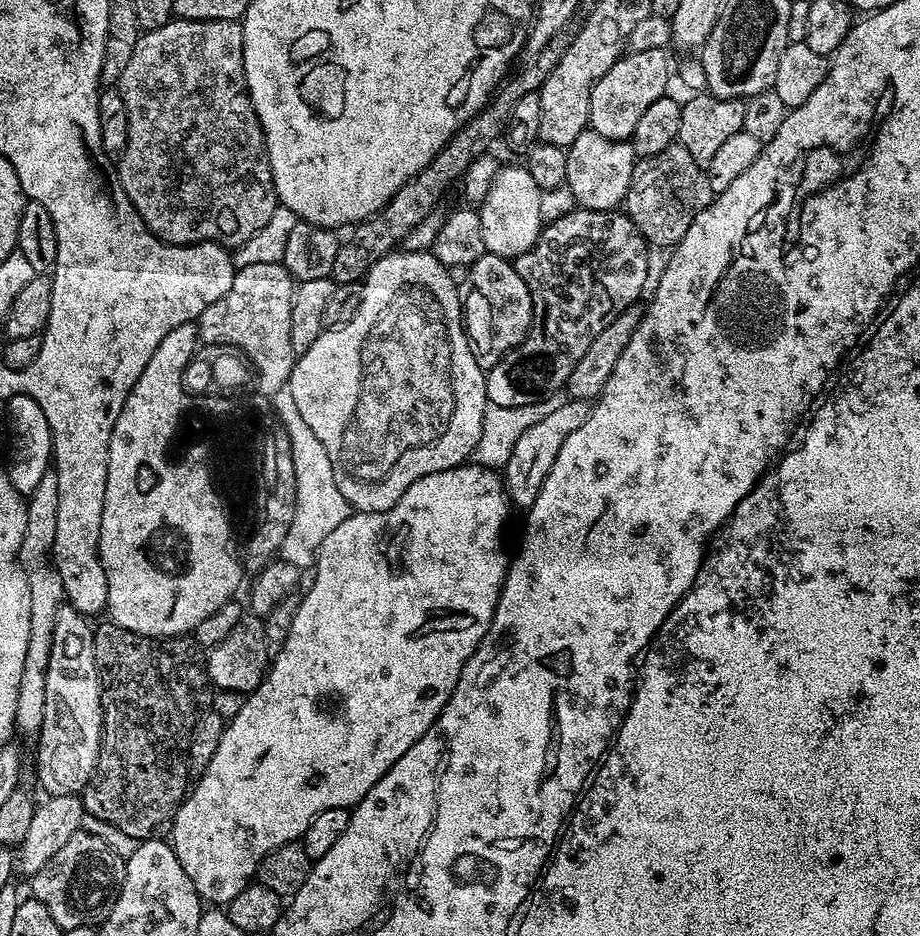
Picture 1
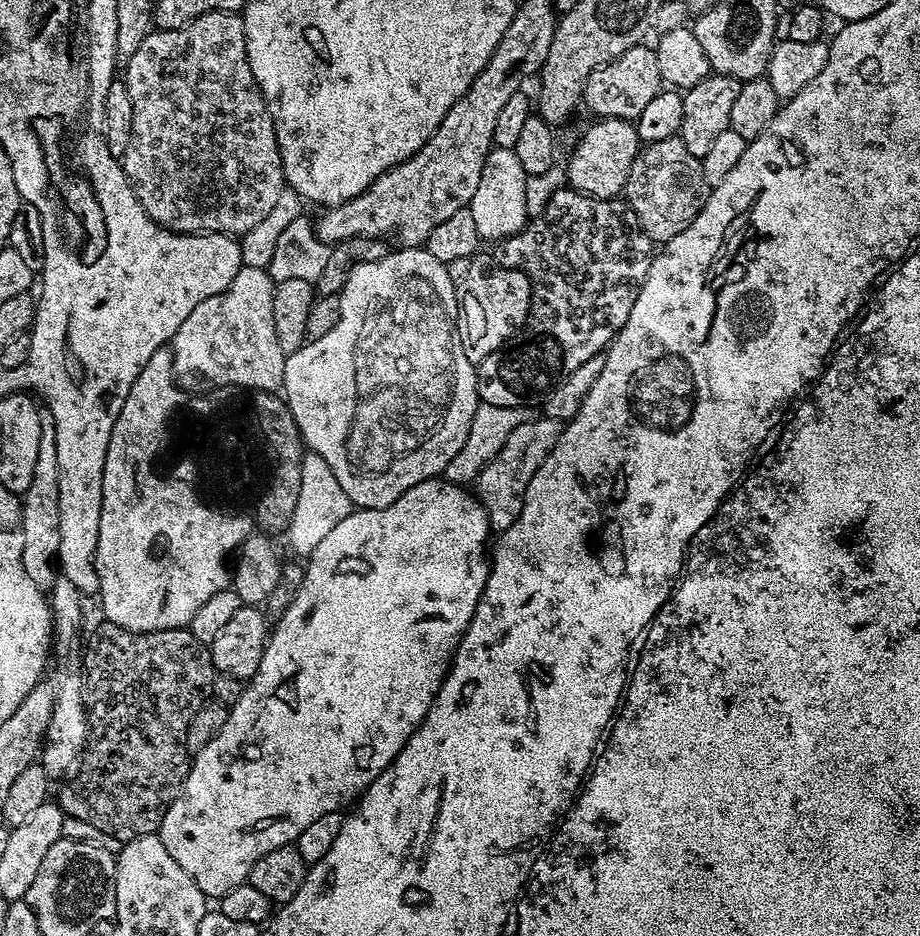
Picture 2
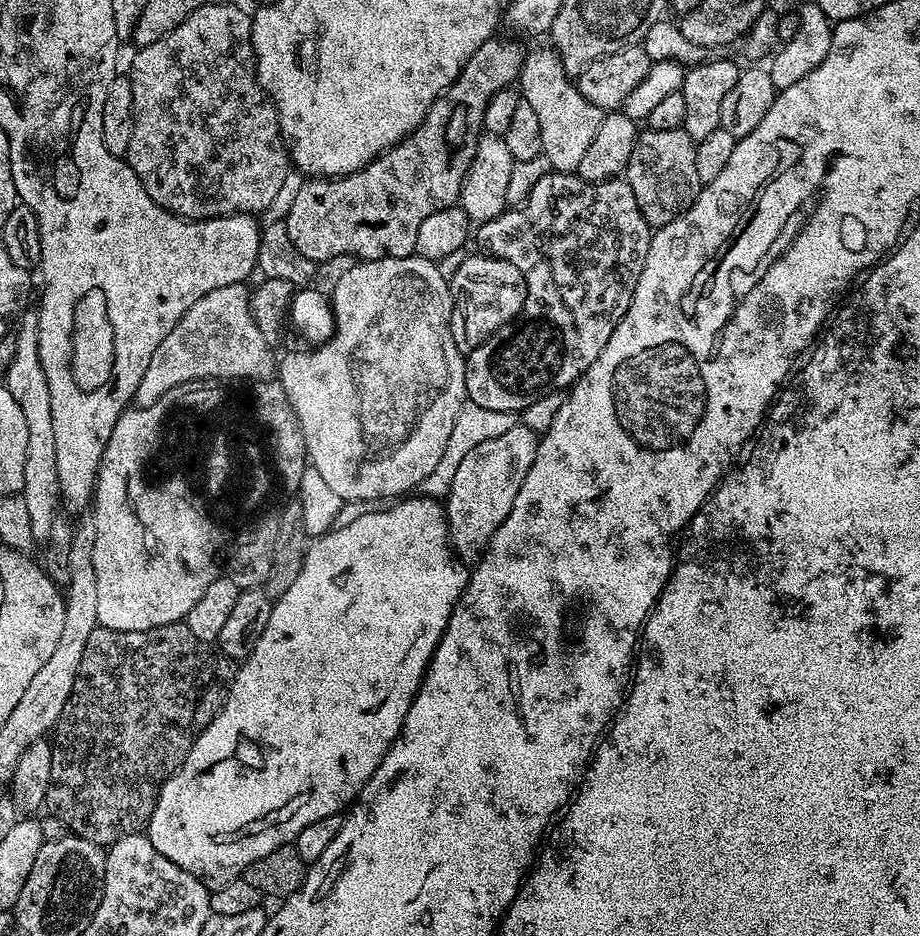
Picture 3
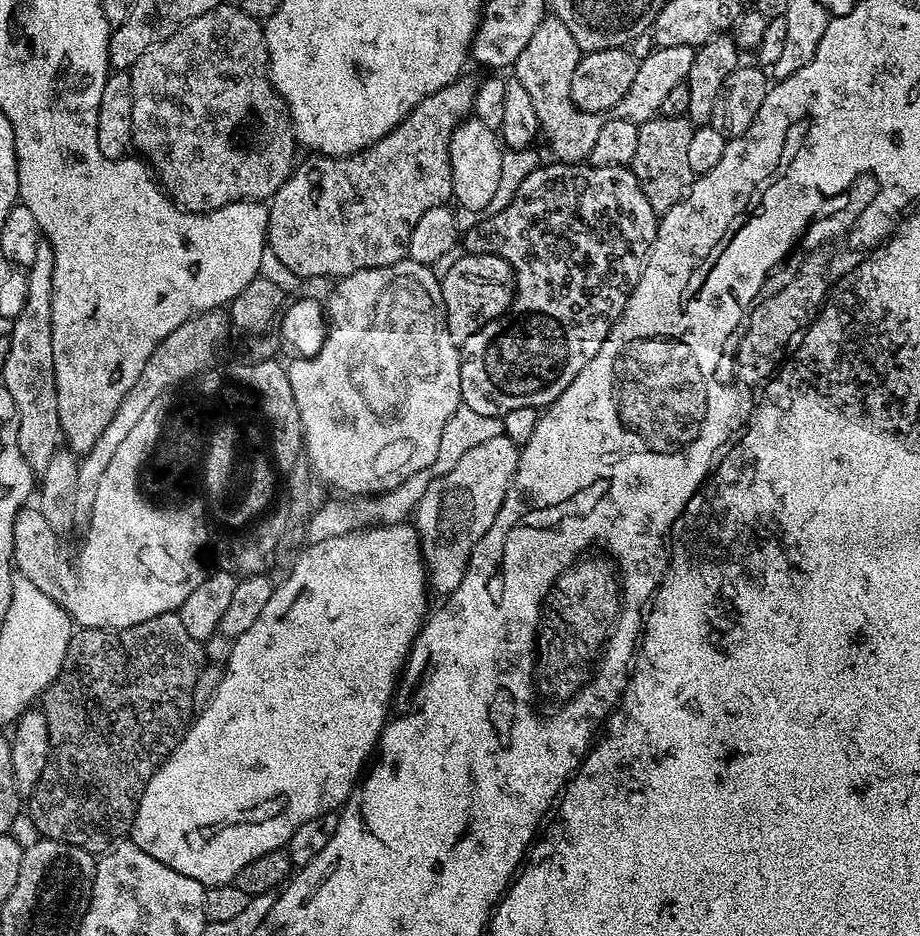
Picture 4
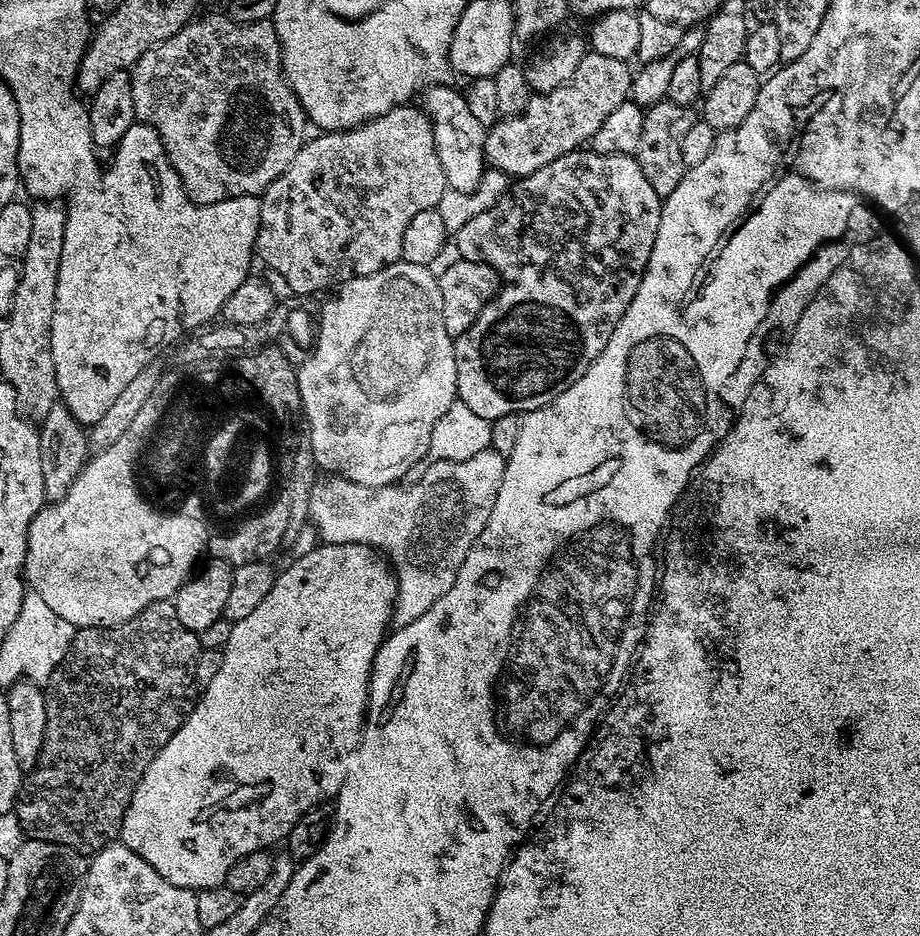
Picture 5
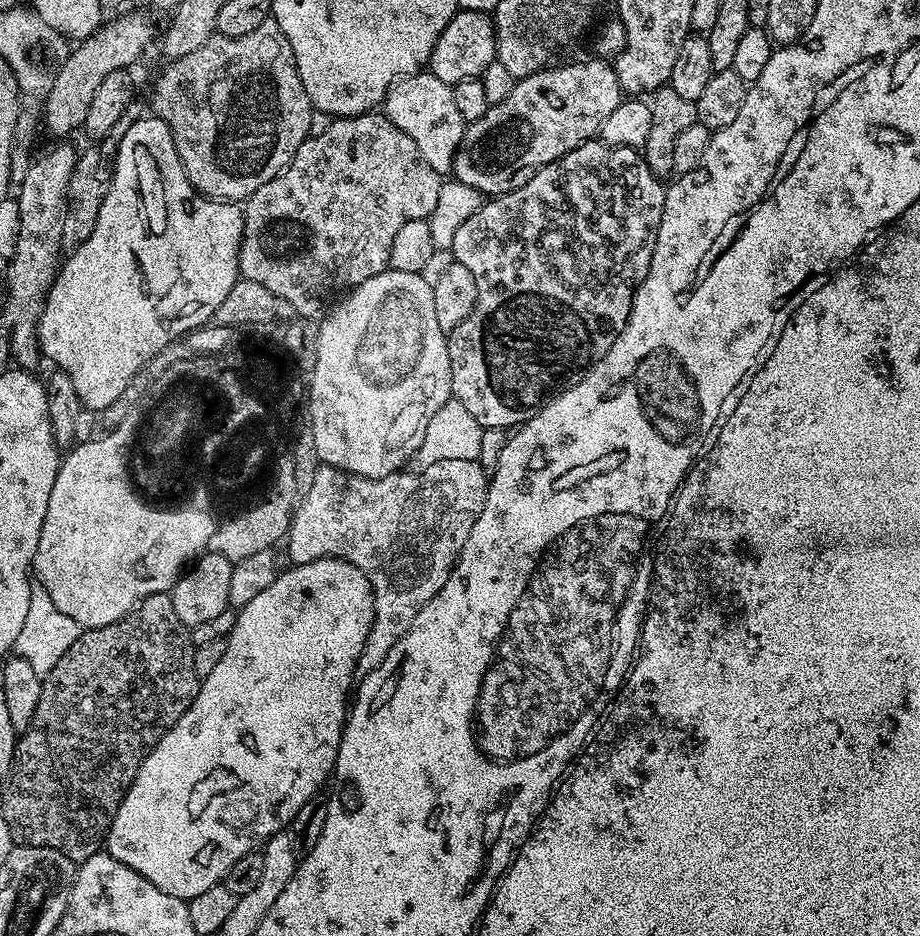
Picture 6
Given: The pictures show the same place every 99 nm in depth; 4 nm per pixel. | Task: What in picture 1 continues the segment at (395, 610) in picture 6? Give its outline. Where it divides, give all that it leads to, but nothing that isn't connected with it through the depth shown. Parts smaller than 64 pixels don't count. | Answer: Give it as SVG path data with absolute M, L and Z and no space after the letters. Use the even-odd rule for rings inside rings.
M569 399L567 403L553 407L544 415L542 422L534 422L534 426L530 426L530 430L518 438L508 463L502 469L508 499L521 510L531 508L534 498L538 498L538 490L542 482L546 482L546 474L550 474L550 466L554 466L558 450L562 450L562 442L566 442L566 438L570 438L570 434L574 434L574 430L578 430L578 426L588 420L590 408L585 401Z

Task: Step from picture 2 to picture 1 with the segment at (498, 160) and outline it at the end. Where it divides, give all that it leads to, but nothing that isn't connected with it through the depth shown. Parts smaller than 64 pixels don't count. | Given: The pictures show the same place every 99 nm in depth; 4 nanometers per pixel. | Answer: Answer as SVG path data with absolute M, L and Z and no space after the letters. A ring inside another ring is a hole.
M501 167L486 194L484 203L478 208L482 222L482 242L485 253L515 258L536 244L542 227L538 214L541 191L538 182L534 182L534 178L530 178L527 167Z

